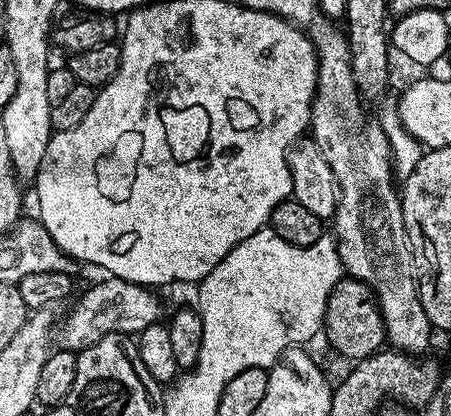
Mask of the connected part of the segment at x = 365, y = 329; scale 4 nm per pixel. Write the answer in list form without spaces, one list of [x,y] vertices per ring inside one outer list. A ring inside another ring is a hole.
[[[349,275],[342,276],[336,283],[336,287],[332,287],[322,323],[327,343],[340,356],[347,357],[350,363],[368,359],[387,344],[386,324],[374,291],[363,281],[358,281]]]

